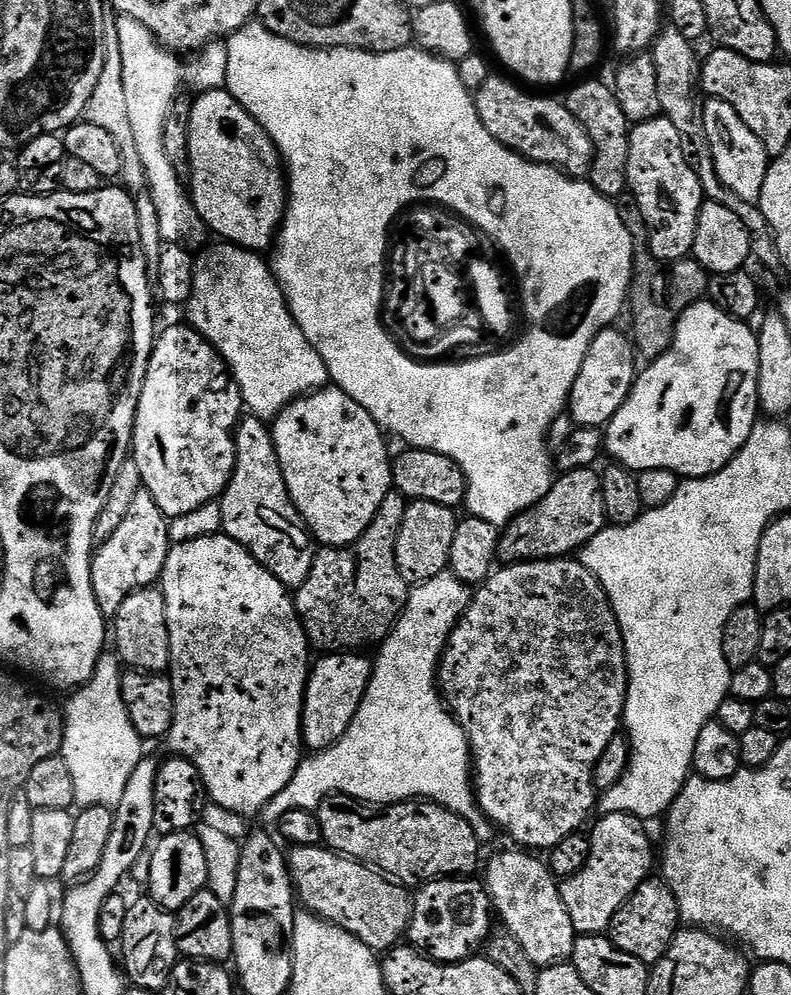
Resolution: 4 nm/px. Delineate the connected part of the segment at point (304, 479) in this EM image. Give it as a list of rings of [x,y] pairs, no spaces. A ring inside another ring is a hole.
[[[325,386],[290,402],[270,427],[286,490],[308,531],[329,548],[353,544],[378,514],[382,498],[393,491],[393,461],[376,419],[341,388]]]

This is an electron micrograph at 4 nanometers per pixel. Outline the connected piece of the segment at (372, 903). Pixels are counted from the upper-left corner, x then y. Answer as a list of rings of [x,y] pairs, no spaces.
[[[327,846],[291,849],[287,857],[292,887],[307,911],[329,920],[354,938],[383,954],[405,939],[412,917],[413,897],[405,885],[381,874],[377,869],[350,860]]]

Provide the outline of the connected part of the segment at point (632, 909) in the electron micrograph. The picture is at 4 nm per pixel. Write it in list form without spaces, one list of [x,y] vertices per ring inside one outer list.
[[[649,878],[643,880],[638,890],[634,890],[634,894],[630,894],[626,903],[617,910],[606,935],[614,942],[614,946],[618,946],[618,950],[626,950],[626,954],[634,954],[634,958],[651,966],[666,954],[670,942],[681,927],[678,902],[670,886],[663,879]]]

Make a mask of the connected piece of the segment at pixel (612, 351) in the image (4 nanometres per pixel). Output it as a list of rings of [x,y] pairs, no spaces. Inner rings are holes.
[[[609,326],[597,332],[583,360],[582,370],[571,387],[567,403],[568,414],[577,427],[600,428],[607,425],[623,406],[635,383],[635,344],[625,331],[623,333],[618,329]]]

